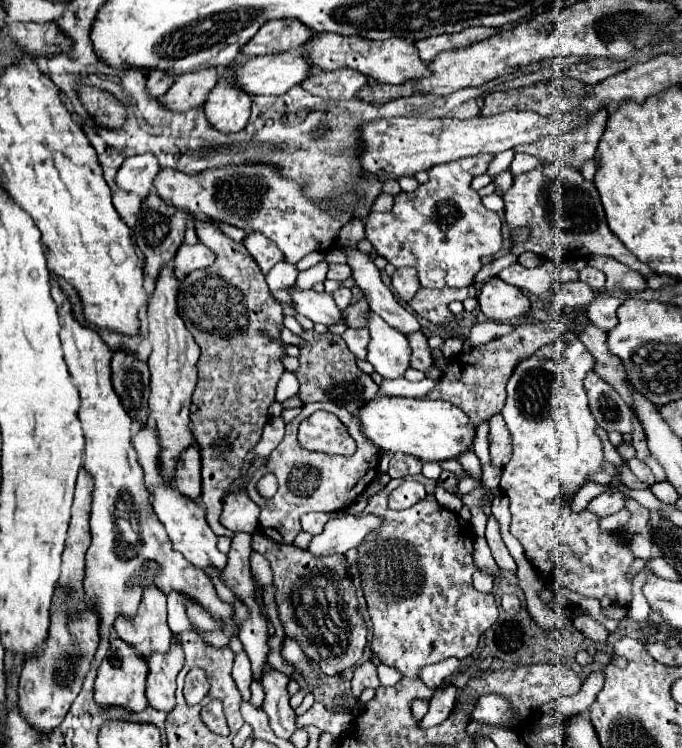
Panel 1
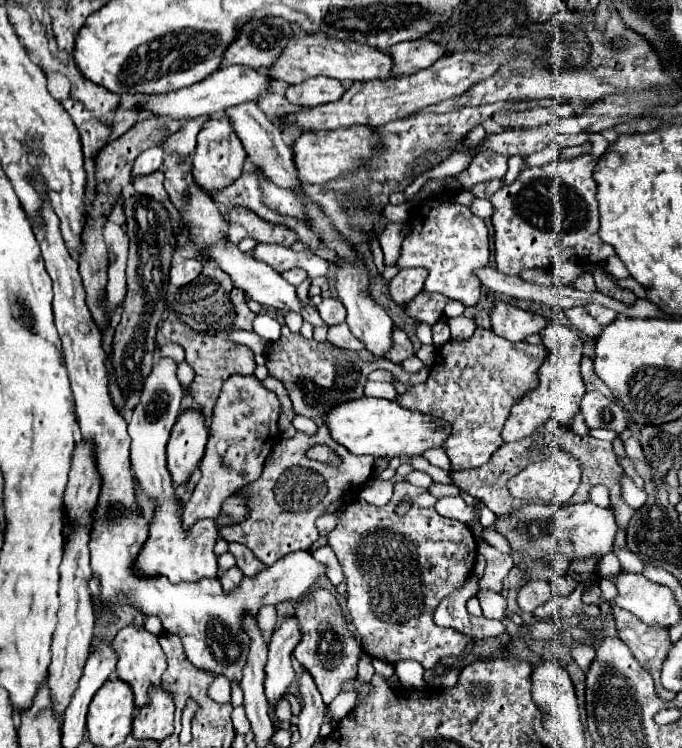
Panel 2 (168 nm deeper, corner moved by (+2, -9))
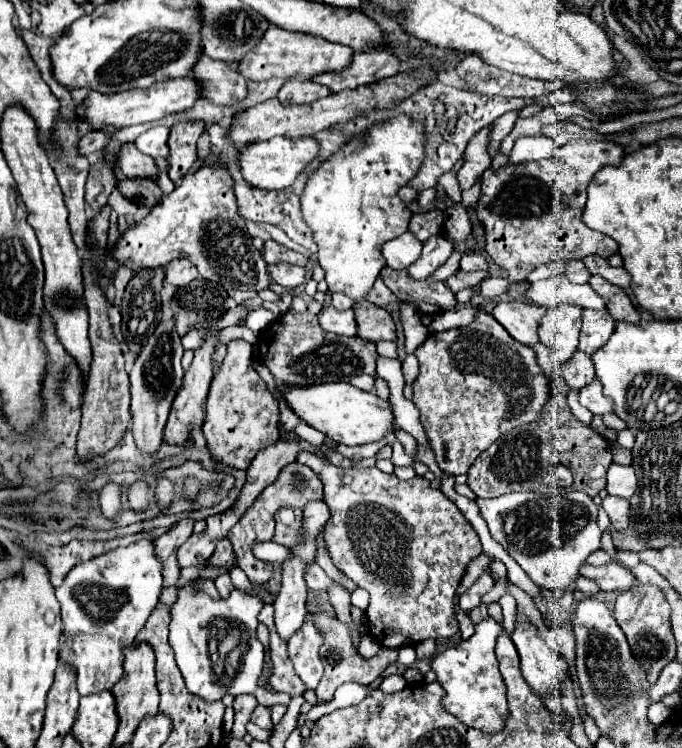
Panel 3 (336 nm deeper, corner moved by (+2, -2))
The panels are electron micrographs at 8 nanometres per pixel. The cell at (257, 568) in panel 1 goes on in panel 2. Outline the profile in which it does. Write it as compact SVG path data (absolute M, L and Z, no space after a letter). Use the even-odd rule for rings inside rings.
M262 607L262 611L258 613L258 625L264 637L264 643L270 643L270 637L274 633L276 627L276 609L274 607Z

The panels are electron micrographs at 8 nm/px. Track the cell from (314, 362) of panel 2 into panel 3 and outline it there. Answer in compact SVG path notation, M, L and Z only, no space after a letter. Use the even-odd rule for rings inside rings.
M284 314L260 334L262 360L284 386L314 386L326 382L350 382L358 374L376 372L376 344L358 336L338 336L320 328L316 314Z

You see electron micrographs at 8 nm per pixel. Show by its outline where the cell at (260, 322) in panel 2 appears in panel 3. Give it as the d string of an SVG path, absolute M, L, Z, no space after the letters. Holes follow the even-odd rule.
M256 308L256 310L252 310L248 316L246 316L246 326L252 330L252 332L262 332L264 328L268 328L272 322L276 320L276 316L270 312L270 310L266 310L266 308Z

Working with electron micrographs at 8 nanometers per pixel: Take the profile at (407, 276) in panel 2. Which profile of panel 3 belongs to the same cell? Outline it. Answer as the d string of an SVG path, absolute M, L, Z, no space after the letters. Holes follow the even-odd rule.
M432 236L424 242L420 258L408 268L408 274L414 280L426 280L436 268L440 268L452 254L452 244L442 236Z

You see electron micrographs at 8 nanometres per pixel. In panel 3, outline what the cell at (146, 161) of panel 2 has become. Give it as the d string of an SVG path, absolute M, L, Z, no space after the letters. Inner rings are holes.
M156 126L156 128L150 128L148 132L144 132L142 136L136 138L136 148L146 154L146 156L152 156L152 158L166 158L168 156L168 128L164 126Z

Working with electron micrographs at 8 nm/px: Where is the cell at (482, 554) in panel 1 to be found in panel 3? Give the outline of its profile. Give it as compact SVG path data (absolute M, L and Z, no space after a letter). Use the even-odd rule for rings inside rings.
M488 616L476 624L476 634L470 640L460 642L458 648L448 648L432 660L432 670L438 674L438 682L446 690L446 696L442 700L444 708L464 724L480 728L484 732L498 732L508 712L506 686L498 670L498 660L494 656L496 638L502 630L502 624Z

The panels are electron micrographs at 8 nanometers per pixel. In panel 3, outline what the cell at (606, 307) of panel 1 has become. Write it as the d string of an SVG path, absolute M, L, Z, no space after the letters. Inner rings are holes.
M552 276L548 280L532 282L526 292L534 304L544 308L554 308L558 304L578 304L582 308L606 310L604 300L590 288L590 284L572 284L566 276Z

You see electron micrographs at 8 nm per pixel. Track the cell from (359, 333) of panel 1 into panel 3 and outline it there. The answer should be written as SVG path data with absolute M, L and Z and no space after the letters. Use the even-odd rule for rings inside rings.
M328 306L320 314L320 326L326 332L334 332L334 334L340 334L340 336L358 336L358 326L356 326L352 310L336 312L332 306Z

